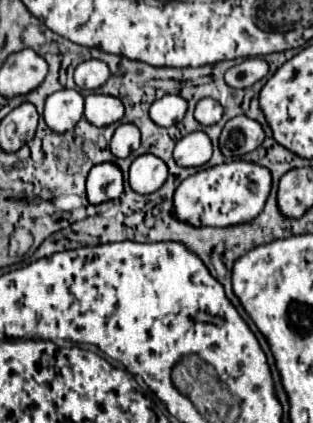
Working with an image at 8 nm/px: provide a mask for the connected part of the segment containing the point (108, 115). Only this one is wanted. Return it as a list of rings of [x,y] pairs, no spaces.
[[[99,93],[85,97],[85,119],[97,127],[105,127],[121,121],[123,111],[125,107],[119,97],[99,95]]]

